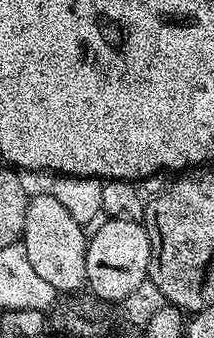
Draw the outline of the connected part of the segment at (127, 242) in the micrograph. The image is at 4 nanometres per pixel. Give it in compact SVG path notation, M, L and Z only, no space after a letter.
M106 219L98 227L95 233L89 234L86 242L86 285L89 292L95 293L100 299L111 303L121 303L128 295L132 295L132 291L136 291L136 287L140 287L140 283L148 280L150 272L148 231L142 221L128 219Z

